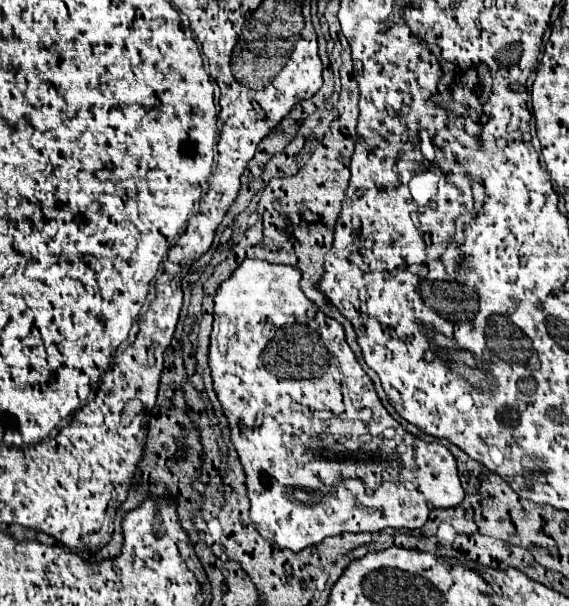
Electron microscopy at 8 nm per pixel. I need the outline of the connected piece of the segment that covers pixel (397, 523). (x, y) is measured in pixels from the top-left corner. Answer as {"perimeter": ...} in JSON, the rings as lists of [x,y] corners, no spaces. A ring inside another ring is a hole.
{"perimeter":[[[245,259],[227,281],[223,281],[215,293],[215,307],[213,307],[213,331],[209,339],[209,369],[213,377],[213,389],[217,393],[217,399],[223,407],[223,413],[229,423],[231,431],[231,443],[239,455],[239,461],[245,471],[245,487],[247,487],[247,497],[251,501],[249,509],[249,519],[257,527],[263,539],[269,539],[277,543],[279,547],[287,547],[291,551],[301,551],[309,545],[321,543],[329,535],[339,535],[339,533],[361,533],[361,532],[378,532],[385,527],[393,529],[421,529],[435,507],[455,507],[463,501],[465,493],[459,483],[457,475],[457,463],[455,457],[443,447],[441,443],[425,443],[411,433],[407,433],[381,405],[375,387],[367,373],[361,369],[357,363],[353,351],[349,349],[345,341],[343,327],[335,321],[329,319],[325,313],[317,309],[313,301],[305,297],[305,293],[299,287],[301,281],[301,271],[291,265],[275,265],[259,259]],[[361,413],[371,415],[367,423],[361,421]],[[307,445],[309,445],[309,457],[311,457],[311,445],[317,449],[313,451],[313,457],[317,457],[313,463],[305,461],[307,457]],[[361,467],[369,469],[369,481],[361,481]]]}

